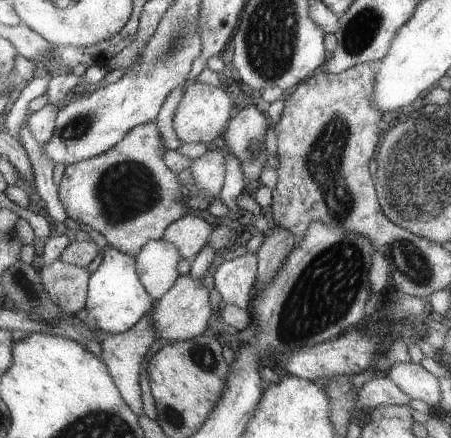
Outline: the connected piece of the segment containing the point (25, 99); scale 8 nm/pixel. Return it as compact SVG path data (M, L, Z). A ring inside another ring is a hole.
M45 74L43 78L35 78L35 80L31 80L31 82L27 82L27 88L21 92L17 104L13 106L13 110L9 112L9 116L7 116L7 120L5 120L5 122L7 122L5 128L7 128L15 138L21 140L21 130L23 130L25 122L29 120L29 116L27 116L29 104L31 104L35 98L43 96L43 94L49 90L51 82L53 82L53 76L51 76L51 74Z

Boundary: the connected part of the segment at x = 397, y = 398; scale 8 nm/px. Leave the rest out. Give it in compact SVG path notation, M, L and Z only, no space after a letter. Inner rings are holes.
M377 376L375 380L363 384L359 390L355 410L359 408L377 408L377 406L407 406L409 396L387 376Z

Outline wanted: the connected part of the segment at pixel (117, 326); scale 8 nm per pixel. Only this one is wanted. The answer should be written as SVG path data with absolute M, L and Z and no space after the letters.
M105 244L103 246L103 258L101 258L101 264L99 268L91 274L89 278L89 292L87 292L87 302L85 302L85 310L87 310L87 326L103 332L103 334L123 334L123 332L129 332L145 314L151 312L155 300L151 298L151 294L145 290L143 282L139 280L139 274L137 274L137 268L135 268L137 260L131 256L131 254L123 254L119 252L115 246L111 244Z

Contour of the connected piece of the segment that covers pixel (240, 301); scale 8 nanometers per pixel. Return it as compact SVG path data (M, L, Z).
M243 254L233 258L231 262L223 262L215 270L215 290L221 300L247 310L249 300L253 298L253 282L255 282L255 256Z

